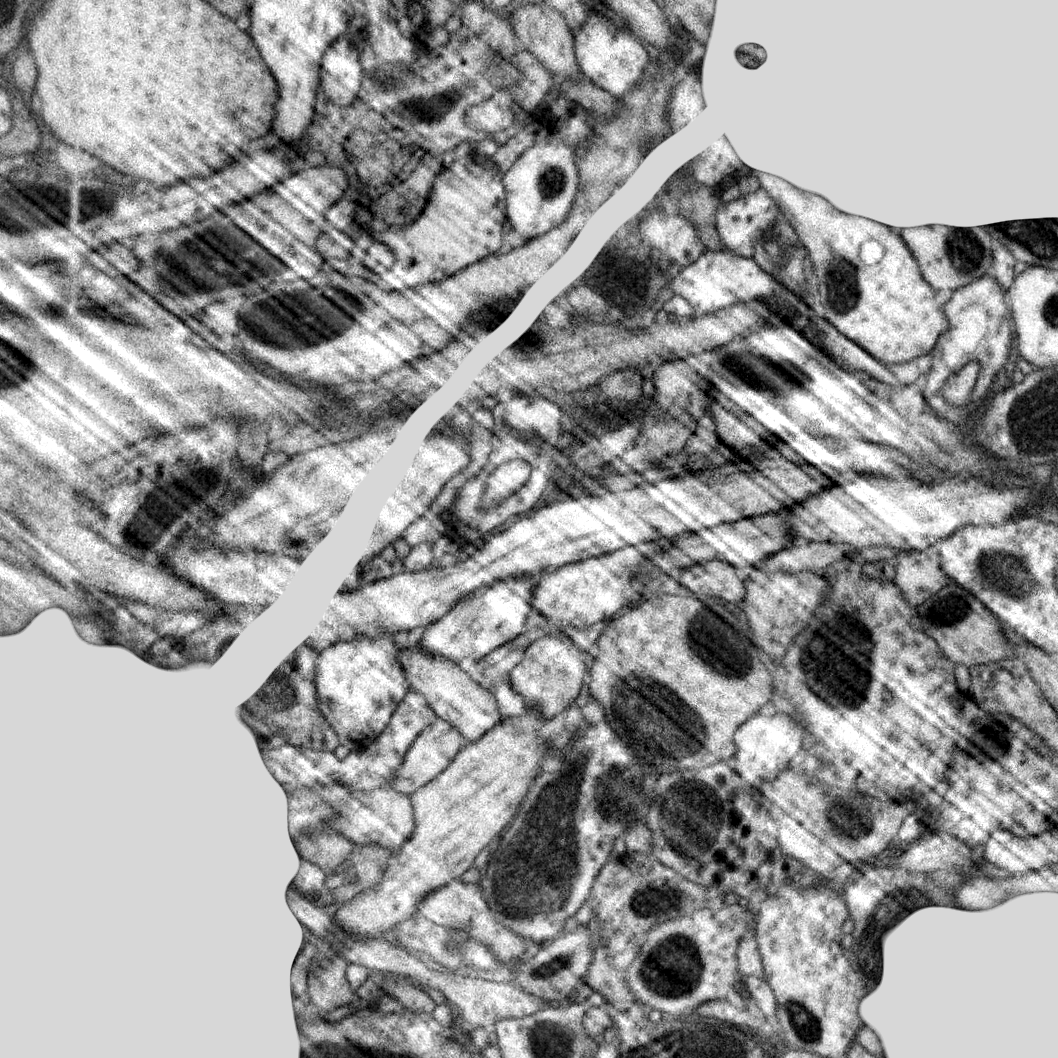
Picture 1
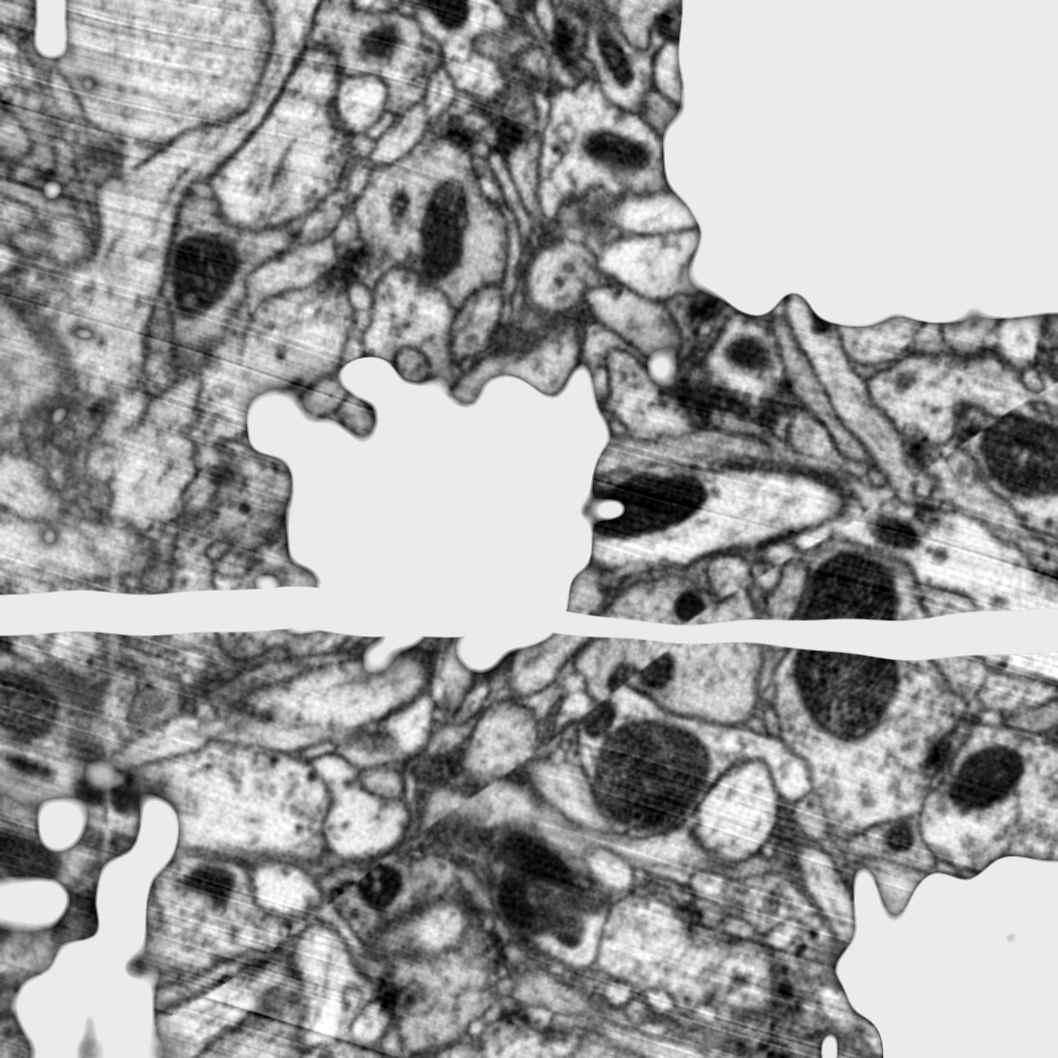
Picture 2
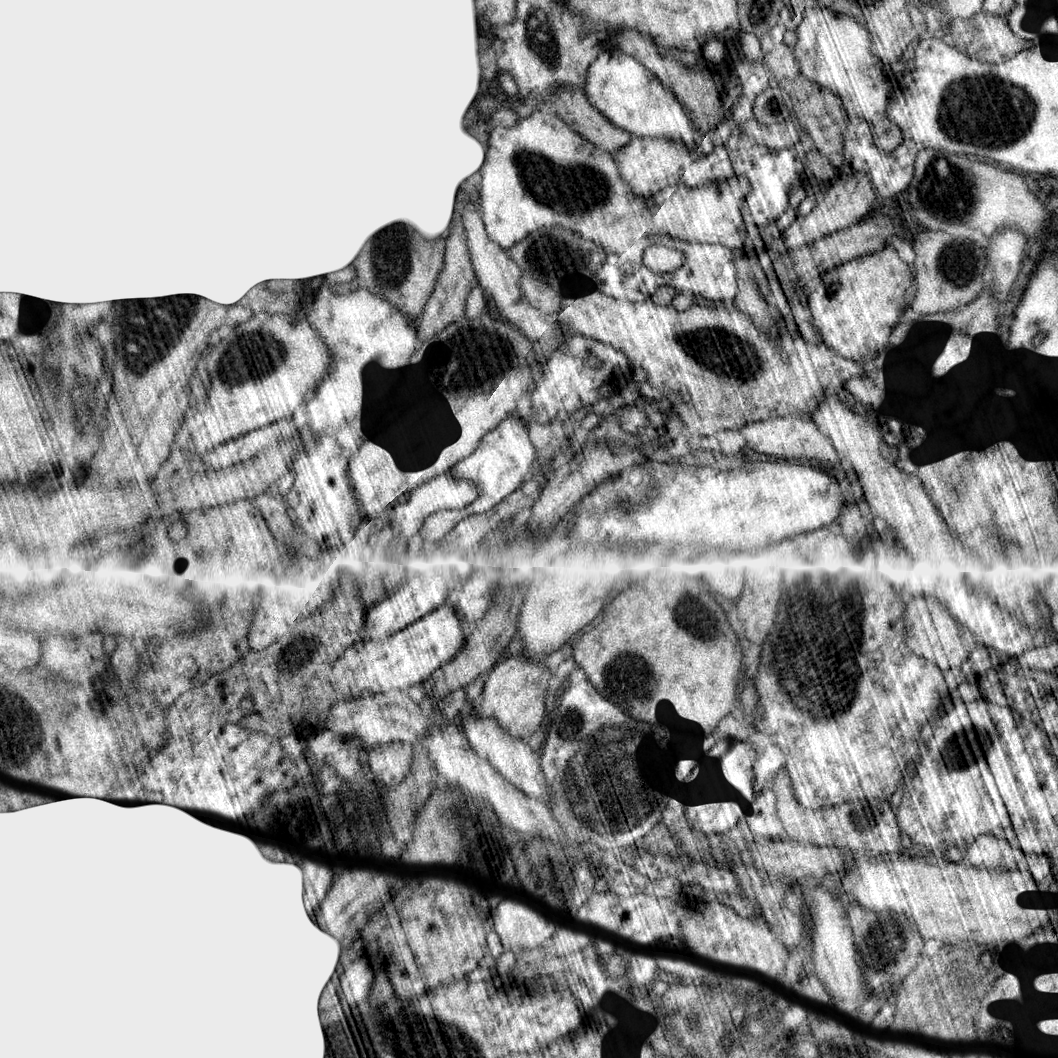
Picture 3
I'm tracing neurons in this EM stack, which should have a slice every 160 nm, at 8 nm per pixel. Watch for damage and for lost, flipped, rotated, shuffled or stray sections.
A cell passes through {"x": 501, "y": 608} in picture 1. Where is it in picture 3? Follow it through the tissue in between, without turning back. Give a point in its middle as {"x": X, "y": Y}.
{"x": 365, "y": 668}

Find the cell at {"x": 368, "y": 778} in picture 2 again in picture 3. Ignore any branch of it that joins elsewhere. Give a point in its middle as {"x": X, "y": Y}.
{"x": 391, "y": 763}

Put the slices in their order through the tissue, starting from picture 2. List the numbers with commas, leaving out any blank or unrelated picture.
2, 3, 1

